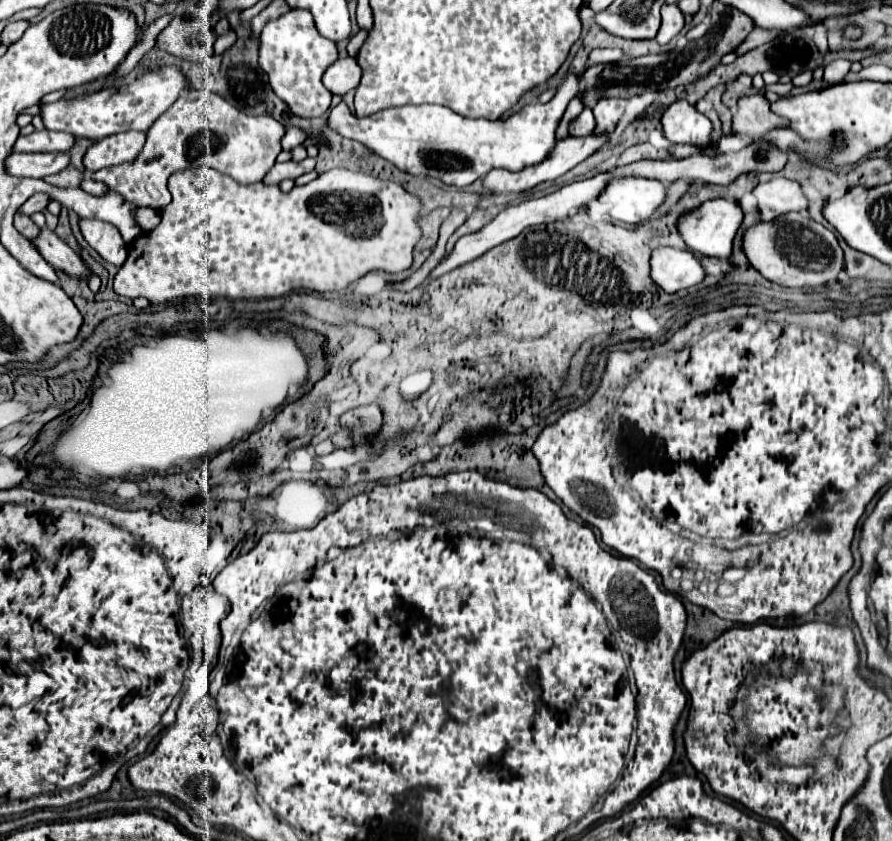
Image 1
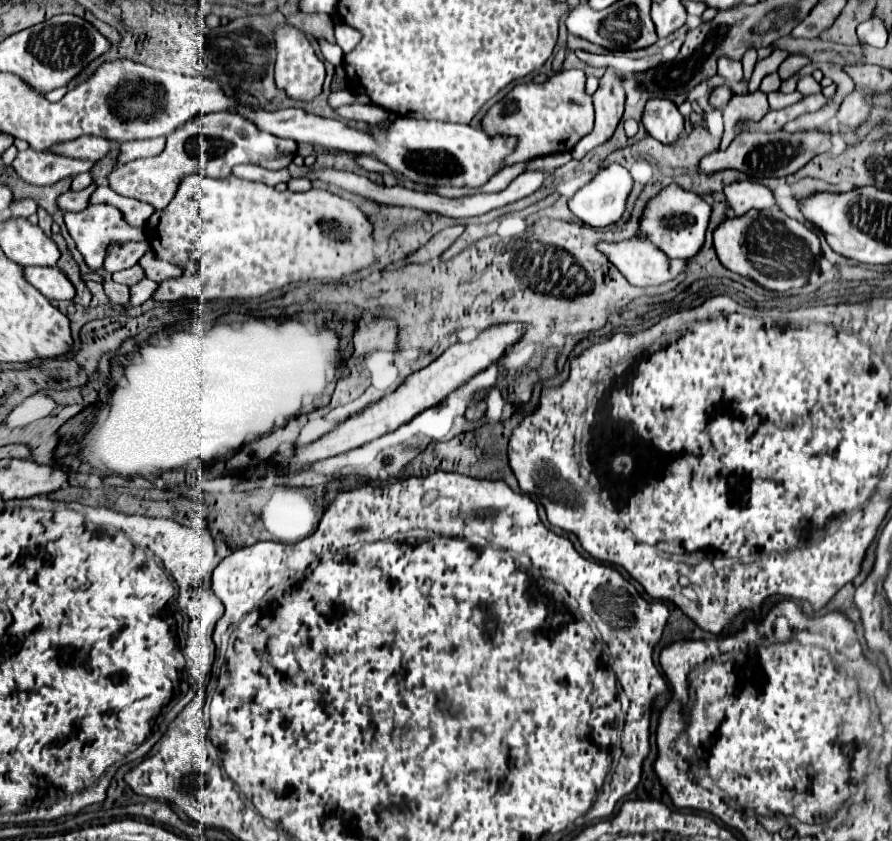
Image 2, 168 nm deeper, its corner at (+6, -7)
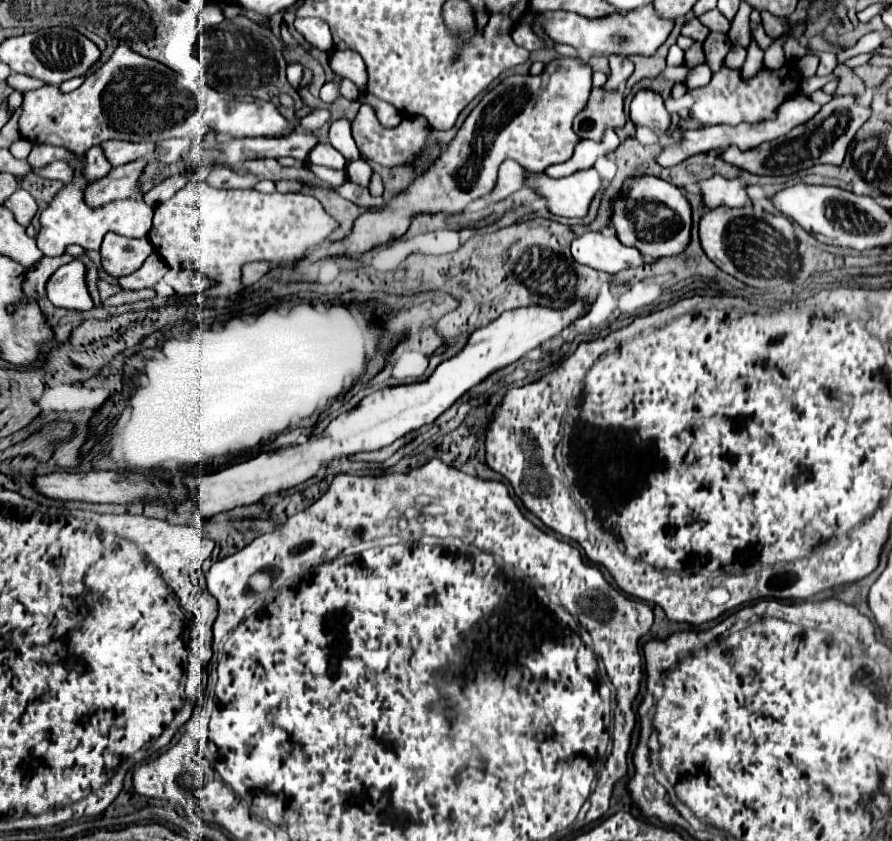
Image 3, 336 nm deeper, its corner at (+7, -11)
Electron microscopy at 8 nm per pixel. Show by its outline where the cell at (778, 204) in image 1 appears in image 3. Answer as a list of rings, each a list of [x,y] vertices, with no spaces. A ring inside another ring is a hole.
[[[713,176],[709,180],[701,182],[701,190],[703,190],[703,202],[705,208],[713,210],[713,208],[743,208],[751,202],[745,184],[739,178],[727,180],[723,176]]]

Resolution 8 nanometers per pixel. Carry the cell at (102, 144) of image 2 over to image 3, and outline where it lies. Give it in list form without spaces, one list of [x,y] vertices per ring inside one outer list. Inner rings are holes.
[[[107,140],[107,142],[101,142],[99,146],[107,154],[107,160],[111,162],[111,166],[121,166],[121,164],[127,164],[131,160],[151,156],[155,150],[153,142],[135,144],[135,142],[123,142],[123,140]]]

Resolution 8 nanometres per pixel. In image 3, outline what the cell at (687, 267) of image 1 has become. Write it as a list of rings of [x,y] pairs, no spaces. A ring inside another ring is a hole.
[[[587,232],[577,236],[571,244],[571,254],[577,262],[607,274],[617,274],[621,270],[639,268],[645,264],[643,254],[621,244],[619,238],[615,238],[615,232]]]

